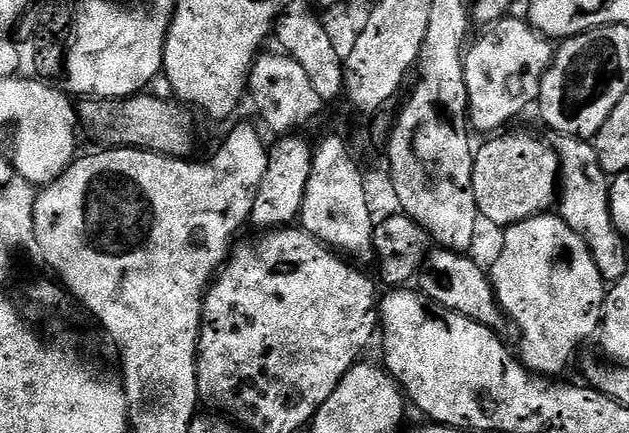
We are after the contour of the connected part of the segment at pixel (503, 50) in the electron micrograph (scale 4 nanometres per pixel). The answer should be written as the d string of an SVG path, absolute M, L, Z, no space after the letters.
M508 17L492 23L479 40L466 48L463 57L463 76L467 90L467 117L472 128L479 131L495 133L506 128L510 119L515 119L527 106L534 104L539 98L539 86L553 58L553 43L546 35L535 30L526 18Z

